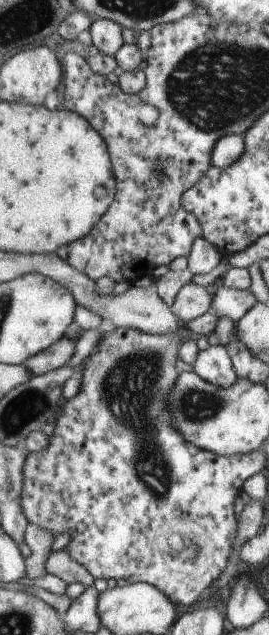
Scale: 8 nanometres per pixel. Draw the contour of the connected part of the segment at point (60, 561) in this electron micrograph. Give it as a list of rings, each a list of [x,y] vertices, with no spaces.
[[[65,548],[52,553],[46,563],[47,572],[58,576],[67,584],[81,583],[86,589],[94,586],[95,576],[79,562],[76,562]]]

